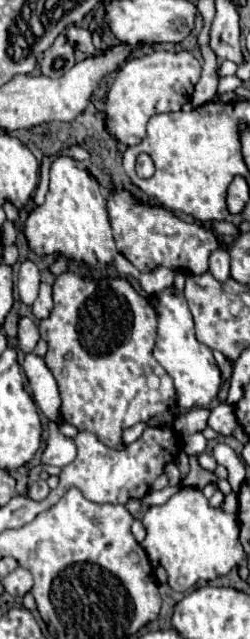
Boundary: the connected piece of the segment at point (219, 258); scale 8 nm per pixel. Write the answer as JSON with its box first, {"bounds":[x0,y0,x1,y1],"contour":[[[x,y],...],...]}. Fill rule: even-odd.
{"bounds":[209,249,229,281],"contour":[[[217,249],[209,257],[209,273],[217,281],[227,281],[229,279],[229,253],[227,249]]]}

